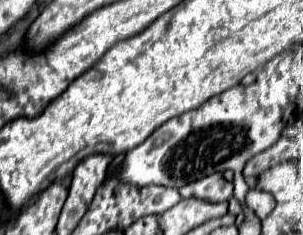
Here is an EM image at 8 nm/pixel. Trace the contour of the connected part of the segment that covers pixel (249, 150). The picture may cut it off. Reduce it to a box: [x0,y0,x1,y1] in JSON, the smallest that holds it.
[119,85,285,203]

